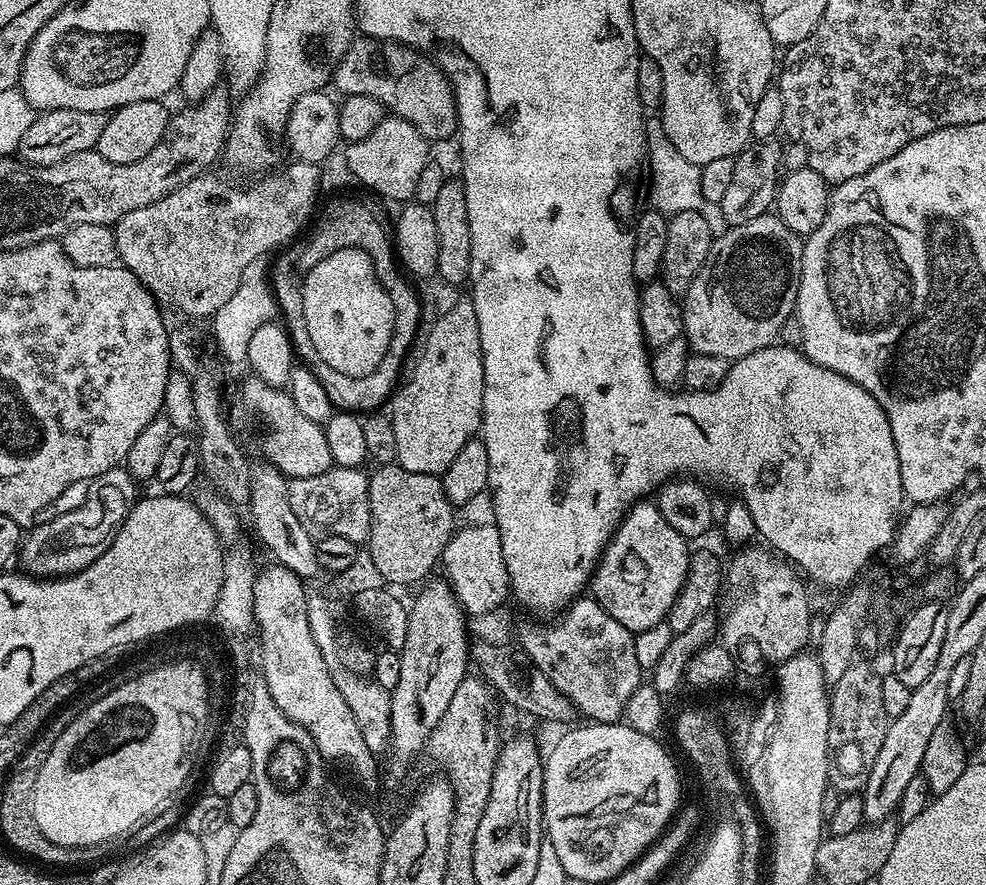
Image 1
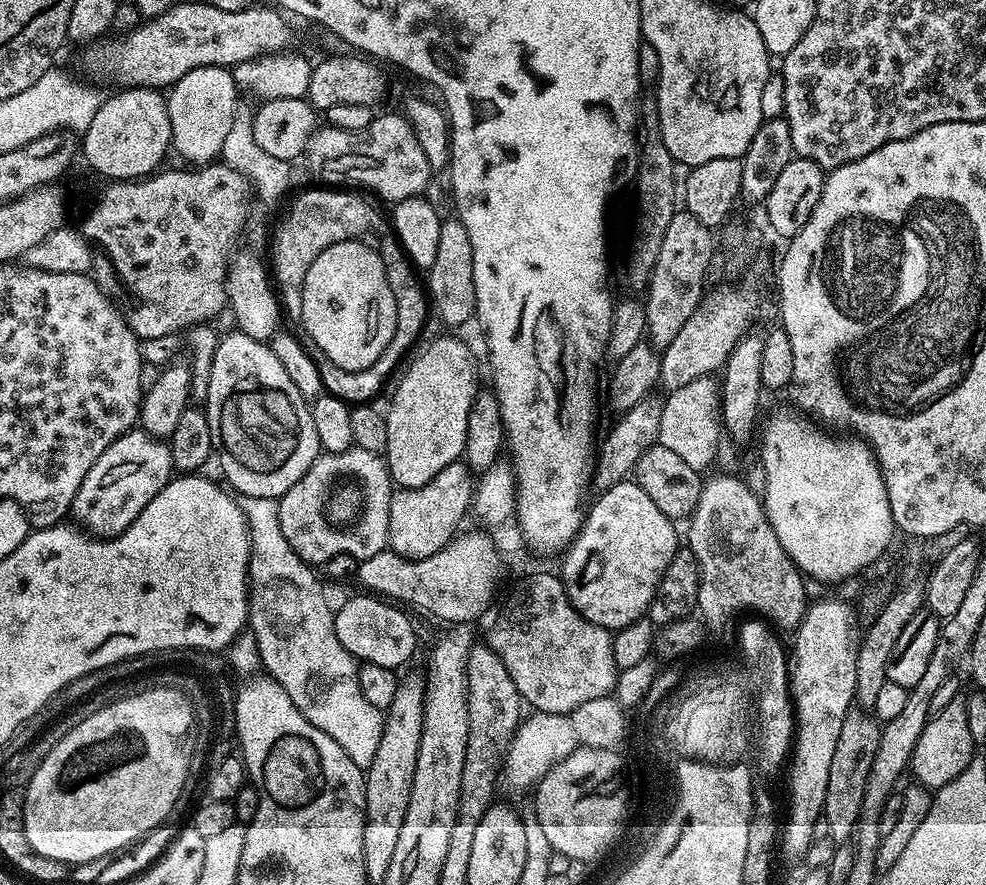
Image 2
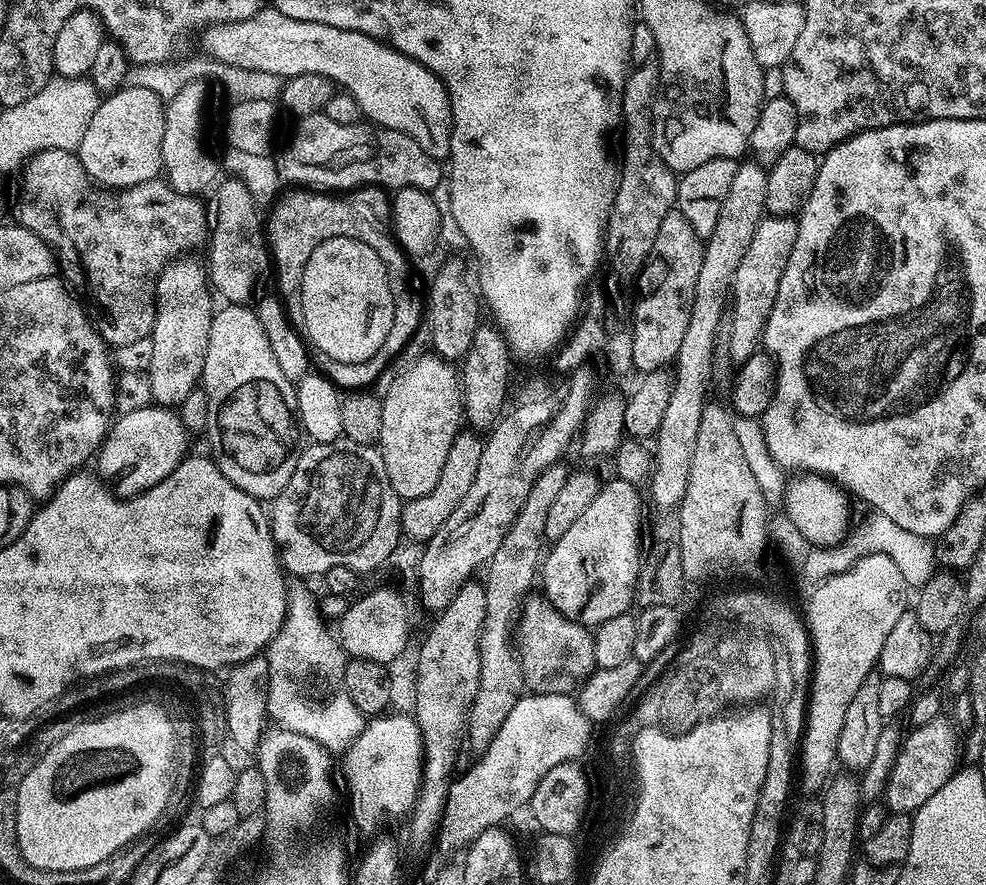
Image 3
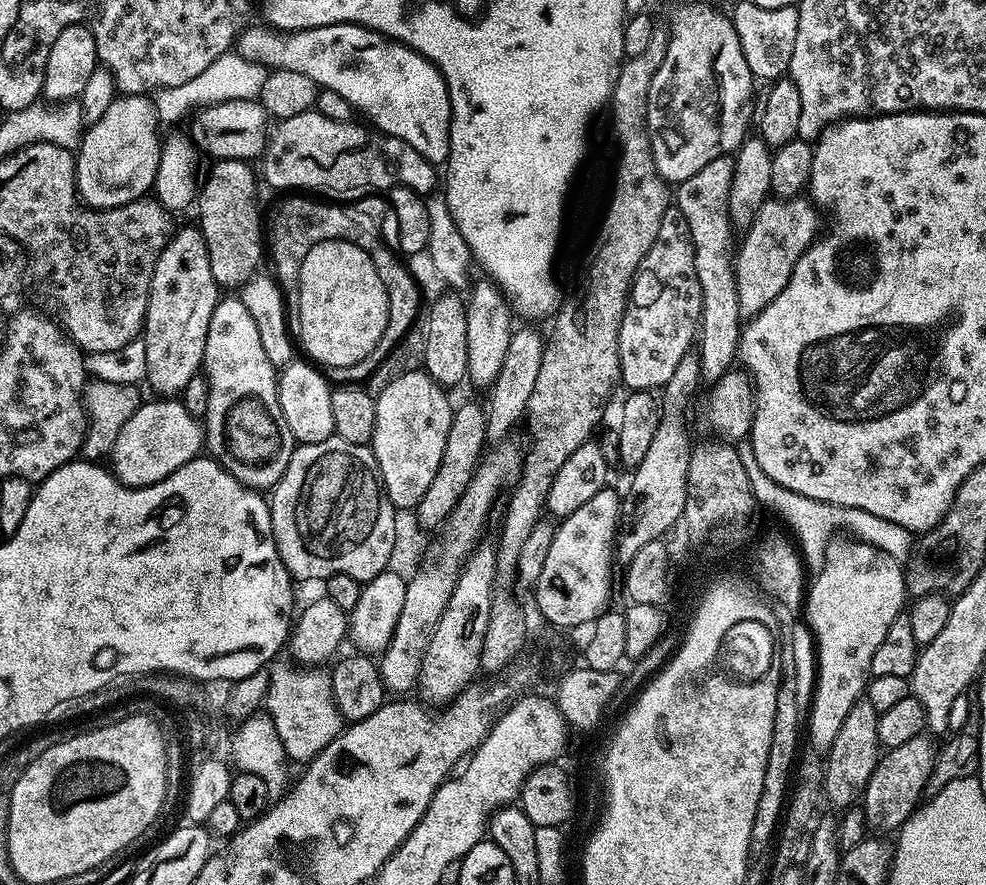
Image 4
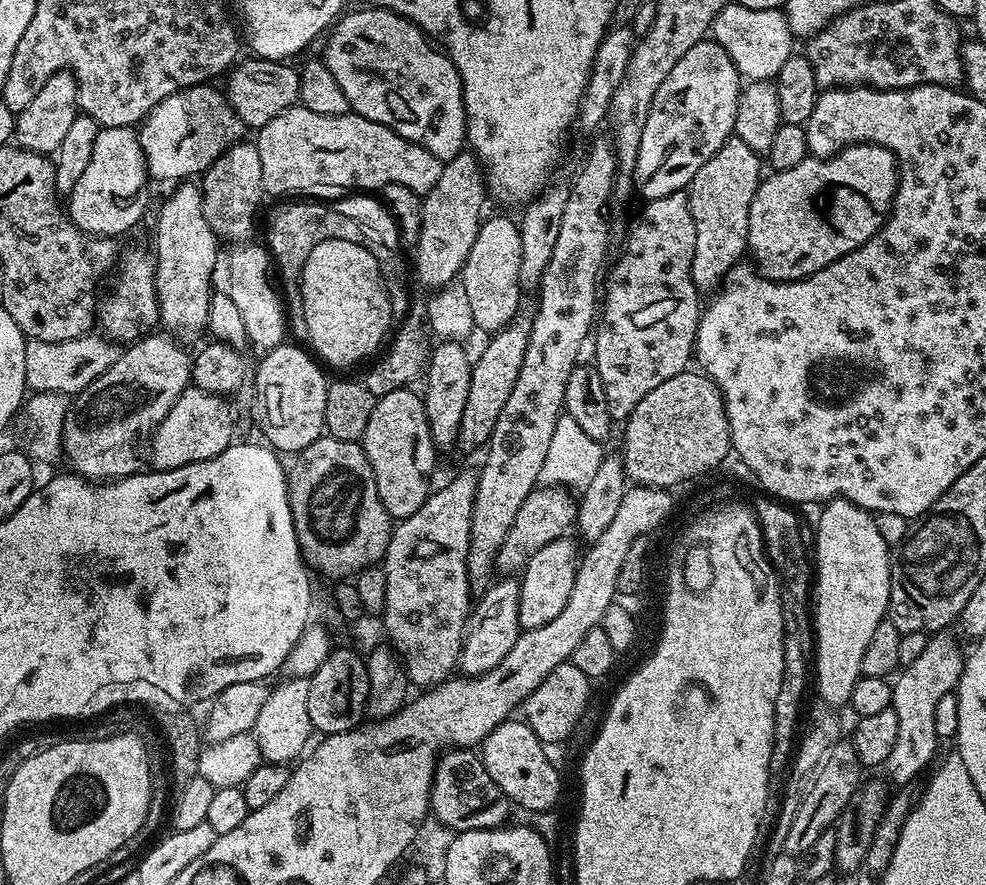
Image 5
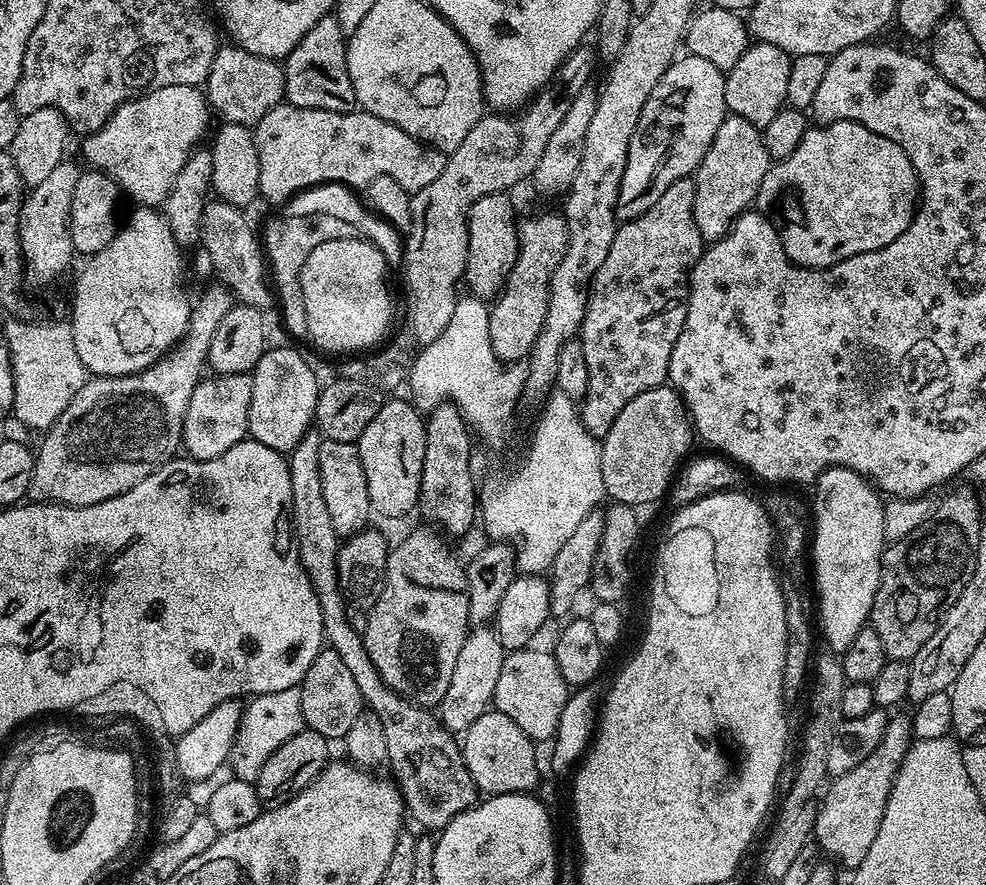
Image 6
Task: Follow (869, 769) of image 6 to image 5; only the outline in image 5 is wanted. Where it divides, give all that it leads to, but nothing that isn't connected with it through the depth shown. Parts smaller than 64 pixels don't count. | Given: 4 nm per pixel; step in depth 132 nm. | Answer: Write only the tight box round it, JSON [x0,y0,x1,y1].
[882,630,966,786]

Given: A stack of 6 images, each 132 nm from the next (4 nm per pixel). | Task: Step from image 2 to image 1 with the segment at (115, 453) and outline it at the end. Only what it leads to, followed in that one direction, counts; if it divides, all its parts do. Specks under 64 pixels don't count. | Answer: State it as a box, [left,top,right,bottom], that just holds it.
[19,467,137,578]

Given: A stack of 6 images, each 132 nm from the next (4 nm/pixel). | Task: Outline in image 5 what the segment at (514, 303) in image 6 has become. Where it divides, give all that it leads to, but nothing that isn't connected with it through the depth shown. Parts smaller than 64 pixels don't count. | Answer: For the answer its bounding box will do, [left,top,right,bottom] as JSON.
[456,314,532,452]

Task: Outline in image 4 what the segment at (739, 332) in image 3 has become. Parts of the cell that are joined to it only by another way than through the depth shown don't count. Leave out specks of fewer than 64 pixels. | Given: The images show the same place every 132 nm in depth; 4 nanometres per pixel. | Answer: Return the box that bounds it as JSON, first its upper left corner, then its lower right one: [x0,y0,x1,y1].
[735,198,820,318]

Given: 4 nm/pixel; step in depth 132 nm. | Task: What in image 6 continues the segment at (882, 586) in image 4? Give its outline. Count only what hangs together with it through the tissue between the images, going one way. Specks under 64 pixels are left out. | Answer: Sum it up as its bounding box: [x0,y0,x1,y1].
[810,468,886,654]

